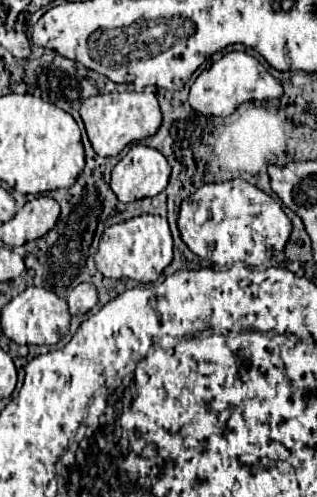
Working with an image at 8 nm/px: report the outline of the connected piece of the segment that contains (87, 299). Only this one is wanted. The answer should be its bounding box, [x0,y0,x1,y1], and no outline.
[67,284,97,316]

